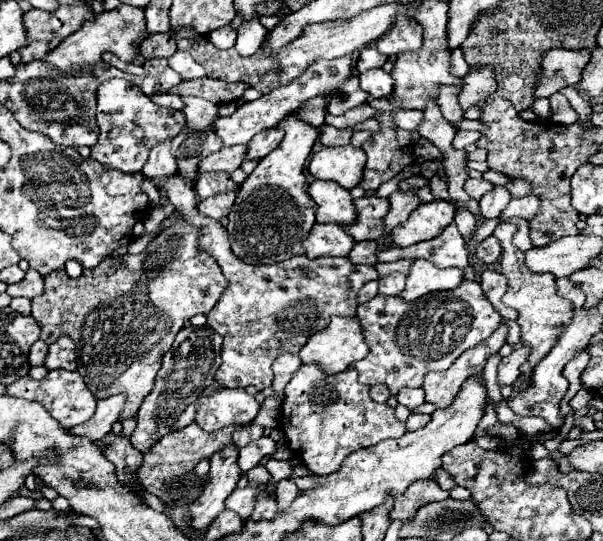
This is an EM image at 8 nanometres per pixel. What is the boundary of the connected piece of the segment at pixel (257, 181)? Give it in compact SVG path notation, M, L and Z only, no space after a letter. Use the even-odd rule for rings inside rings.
M299 110L289 112L275 128L285 132L281 144L265 156L241 184L229 214L227 232L231 248L237 258L249 264L277 264L291 256L305 254L303 242L315 224L315 204L311 204L307 196L309 182L303 174L303 166L319 132L299 116Z

